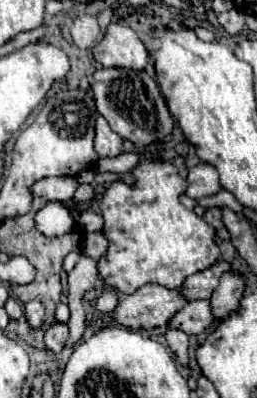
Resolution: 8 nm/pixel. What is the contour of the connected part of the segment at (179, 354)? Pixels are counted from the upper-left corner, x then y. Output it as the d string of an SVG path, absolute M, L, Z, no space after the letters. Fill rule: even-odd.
M169 327L167 333L165 333L165 339L167 339L167 345L171 347L171 351L175 353L177 361L179 361L181 365L187 365L187 363L189 363L189 355L187 355L189 335L183 333L181 329L173 329L173 327Z

